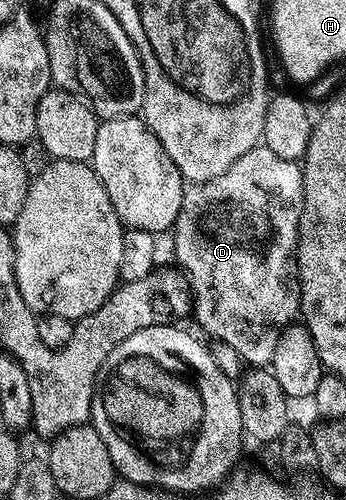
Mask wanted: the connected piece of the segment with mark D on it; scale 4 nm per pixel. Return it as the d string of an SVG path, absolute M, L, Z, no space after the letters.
M264 146L248 150L248 154L236 158L236 162L232 162L232 166L228 166L228 170L224 170L224 174L220 174L220 178L212 178L203 184L190 184L182 193L182 214L176 218L172 229L172 237L174 236L175 258L182 260L187 256L190 259L187 264L184 264L184 271L190 281L190 287L194 295L192 300L193 319L198 319L199 326L215 341L226 342L229 346L232 346L247 365L269 365L283 326L291 323L299 315L302 295L300 294L296 257L298 254L298 227L300 226L300 214L303 206L304 178L302 177L301 163L296 160L276 158L272 154L272 150L268 150Z

